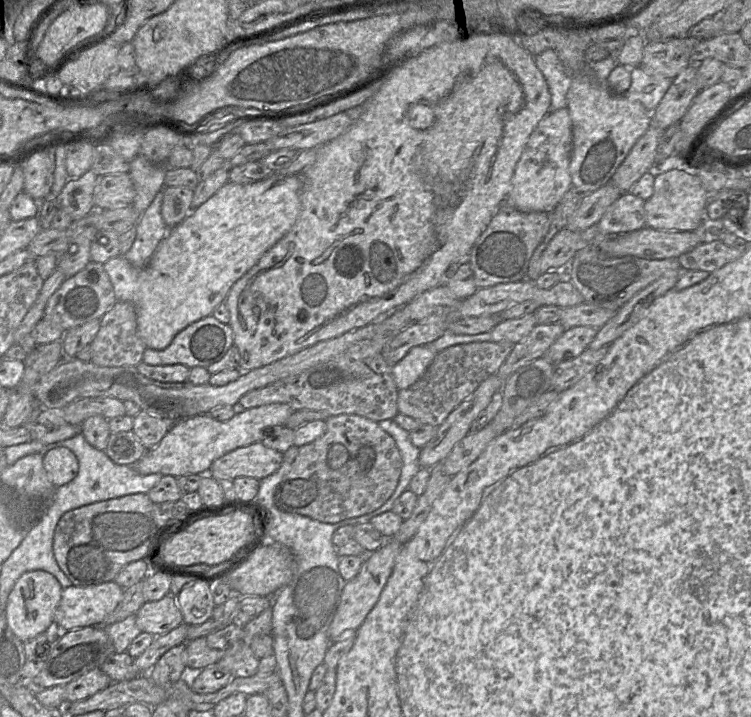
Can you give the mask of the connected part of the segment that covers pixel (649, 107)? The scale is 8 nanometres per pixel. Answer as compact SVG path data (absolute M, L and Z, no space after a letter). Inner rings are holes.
M640 66L631 68L631 84L623 94L630 101L640 102L649 113L653 113L673 79L660 74L647 74Z

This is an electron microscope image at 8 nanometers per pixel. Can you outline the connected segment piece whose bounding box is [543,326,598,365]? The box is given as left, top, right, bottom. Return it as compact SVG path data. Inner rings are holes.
M575 326L565 329L543 357L554 365L574 358L588 348L597 332L598 329L591 326Z

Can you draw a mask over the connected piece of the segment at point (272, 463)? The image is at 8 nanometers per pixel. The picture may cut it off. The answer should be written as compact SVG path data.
M261 442L239 447L214 460L209 475L224 479L252 477L261 480L281 466L283 454Z

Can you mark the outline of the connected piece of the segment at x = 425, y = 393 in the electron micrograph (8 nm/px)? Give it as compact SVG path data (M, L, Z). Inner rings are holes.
M508 341L471 342L453 345L437 352L432 363L415 383L398 390L398 412L419 420L422 424L439 426L482 381L496 373L513 346Z

